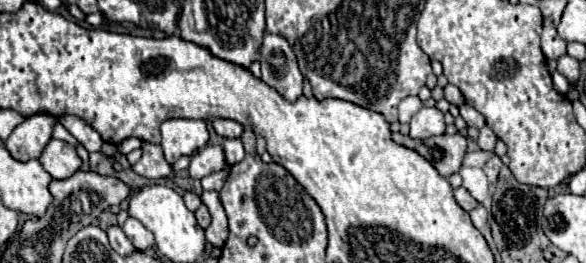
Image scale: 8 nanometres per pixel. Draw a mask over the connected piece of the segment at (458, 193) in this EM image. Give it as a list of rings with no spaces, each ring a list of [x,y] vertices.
[[[458,187],[454,189],[454,197],[458,201],[458,205],[464,209],[464,211],[472,211],[474,207],[478,207],[478,201],[464,189],[464,187]]]

